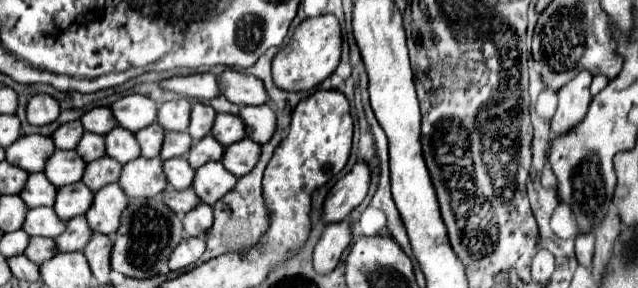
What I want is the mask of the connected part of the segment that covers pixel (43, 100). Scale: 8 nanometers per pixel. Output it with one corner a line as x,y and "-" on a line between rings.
37,94
27,104
27,120
35,126
45,126
55,122
59,118
59,112
61,112
59,102
49,94

